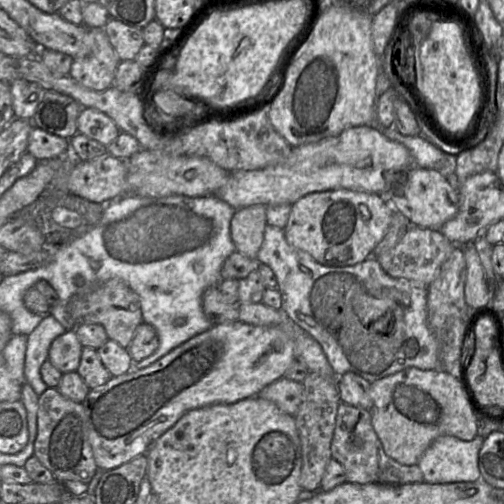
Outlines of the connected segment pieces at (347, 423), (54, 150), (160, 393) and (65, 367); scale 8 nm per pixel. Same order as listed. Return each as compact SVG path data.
M340 402L331 441L331 456L344 468L351 483L409 484L424 482L418 465L403 465L390 458L384 451L371 421L370 411Z
M35 126L32 127L26 151L38 161L66 155L69 150L69 139L50 134Z
M235 321L212 326L146 368L132 368L125 374L112 376L106 384L90 389L82 402L97 467L107 471L139 455L146 455L155 442L190 410L213 404L232 404L258 395L264 387L284 377L294 361L293 342L280 328Z
M66 330L52 341L47 360L62 374L74 372L79 366L82 348L75 330Z

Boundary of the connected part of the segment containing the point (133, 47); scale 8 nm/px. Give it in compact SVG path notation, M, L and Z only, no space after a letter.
M109 18L104 30L120 61L135 60L145 45L142 29L128 26L116 19Z

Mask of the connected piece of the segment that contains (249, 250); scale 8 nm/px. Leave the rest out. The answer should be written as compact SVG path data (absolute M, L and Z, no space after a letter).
M251 205L236 210L230 223L231 239L236 252L256 259L263 243L266 223L266 206Z

